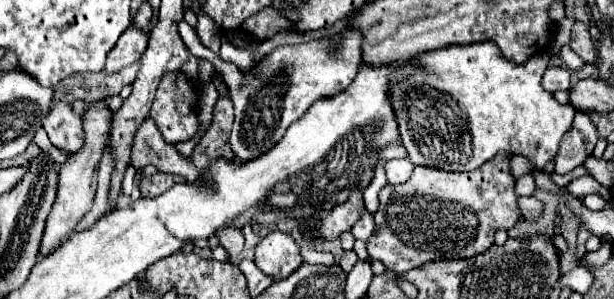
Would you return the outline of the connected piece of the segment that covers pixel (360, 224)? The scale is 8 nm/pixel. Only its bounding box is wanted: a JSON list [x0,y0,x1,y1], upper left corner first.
[351,211,373,241]

